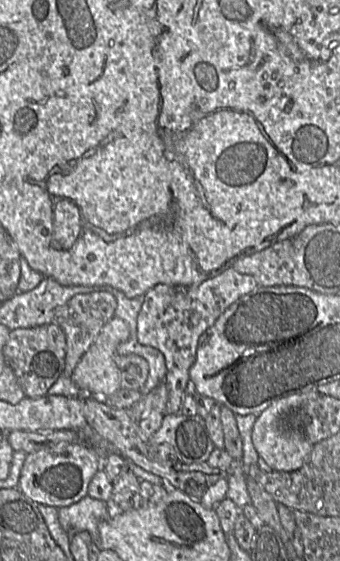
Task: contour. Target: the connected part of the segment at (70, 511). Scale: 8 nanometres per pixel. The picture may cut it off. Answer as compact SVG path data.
M86 495L78 502L58 509L62 528L71 538L76 533L87 531L94 544L99 541L99 524L108 519L106 503Z

